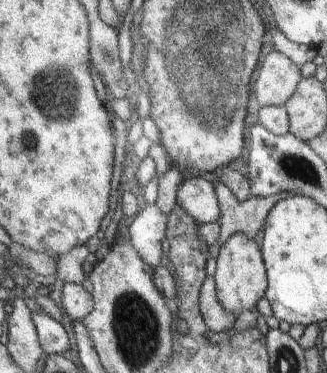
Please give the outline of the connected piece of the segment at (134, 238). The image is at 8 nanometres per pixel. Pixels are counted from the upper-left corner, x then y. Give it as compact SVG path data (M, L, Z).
M147 204L139 210L129 230L129 239L139 257L153 269L161 265L161 243L167 237L166 213L156 204Z

